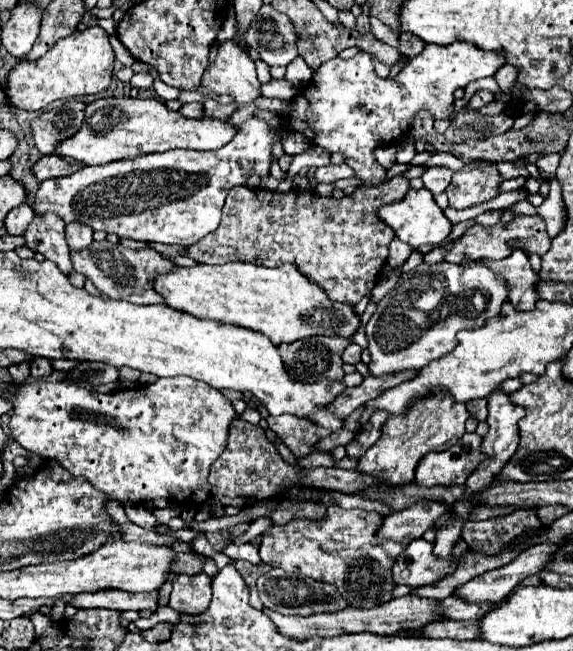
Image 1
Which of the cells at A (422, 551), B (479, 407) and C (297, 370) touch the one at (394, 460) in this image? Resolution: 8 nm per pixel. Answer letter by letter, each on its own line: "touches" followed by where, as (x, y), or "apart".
A: apart
B: touches (467, 409)
C: apart

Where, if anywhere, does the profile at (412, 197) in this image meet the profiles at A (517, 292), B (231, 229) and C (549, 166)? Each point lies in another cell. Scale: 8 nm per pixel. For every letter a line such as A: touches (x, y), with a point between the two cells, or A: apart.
A: apart
B: touches (388, 204)
C: apart

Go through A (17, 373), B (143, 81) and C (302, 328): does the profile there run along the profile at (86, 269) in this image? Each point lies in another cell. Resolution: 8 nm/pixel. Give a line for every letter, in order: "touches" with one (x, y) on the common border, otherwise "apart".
A: apart
B: apart
C: touches (153, 281)

